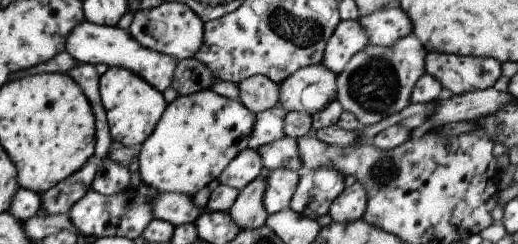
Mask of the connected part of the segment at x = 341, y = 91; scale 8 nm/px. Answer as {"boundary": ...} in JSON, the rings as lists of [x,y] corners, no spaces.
{"boundary":[[[411,34],[389,46],[365,44],[336,75],[336,100],[342,111],[353,114],[360,126],[377,124],[385,116],[399,112],[410,104],[411,90],[424,74],[425,56],[423,46]]]}

